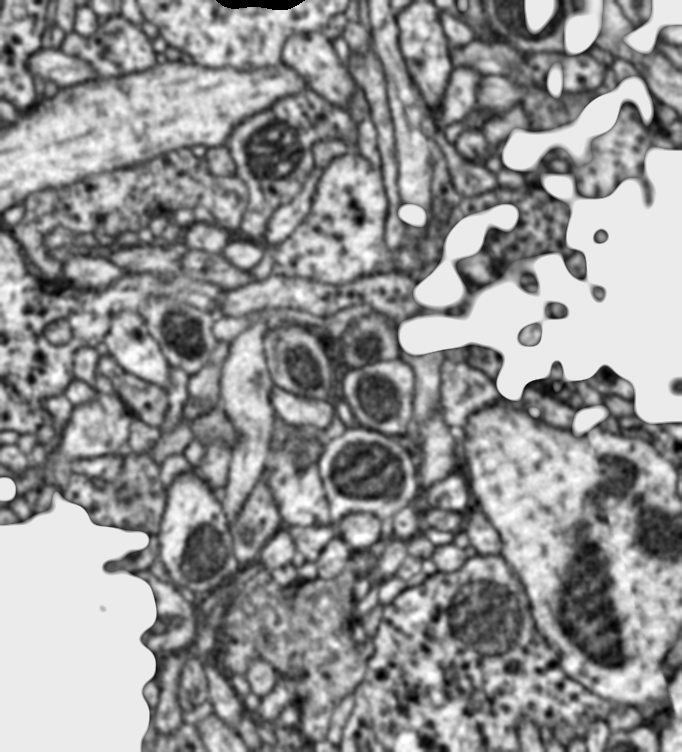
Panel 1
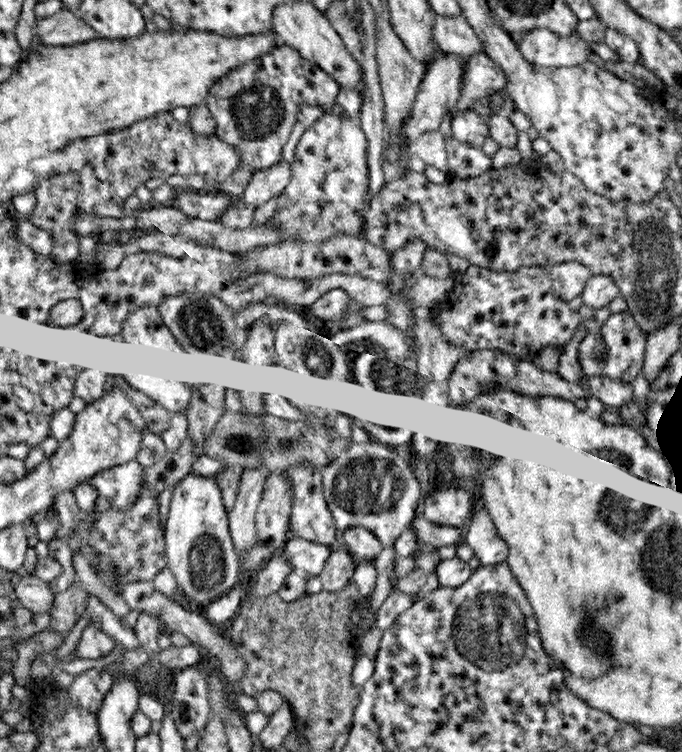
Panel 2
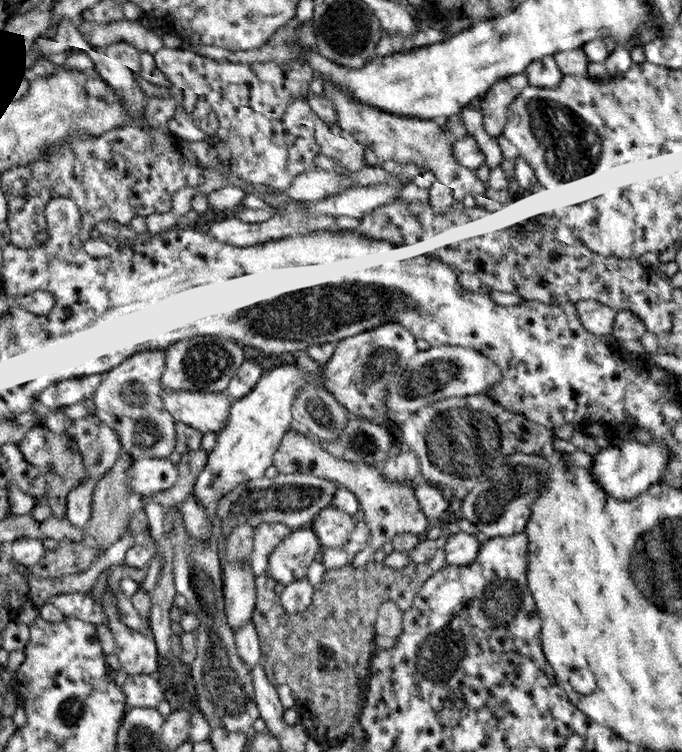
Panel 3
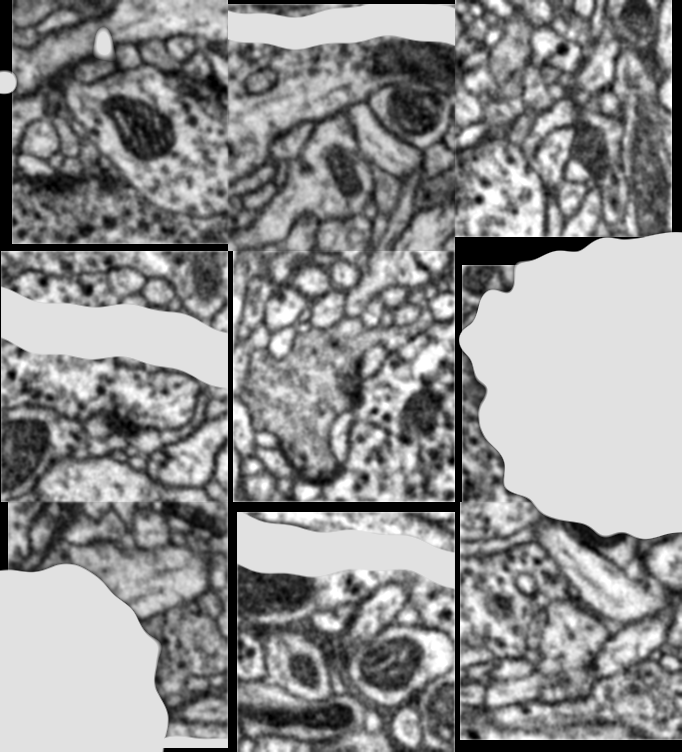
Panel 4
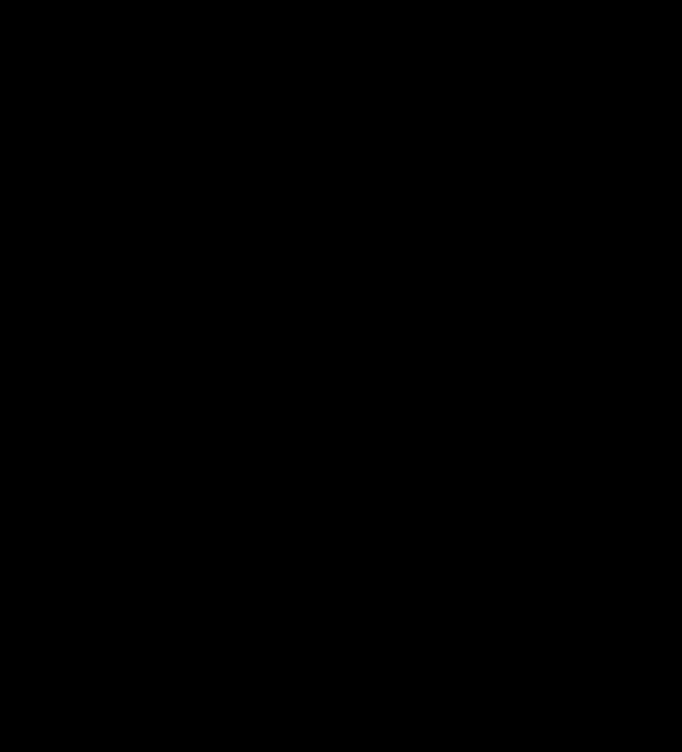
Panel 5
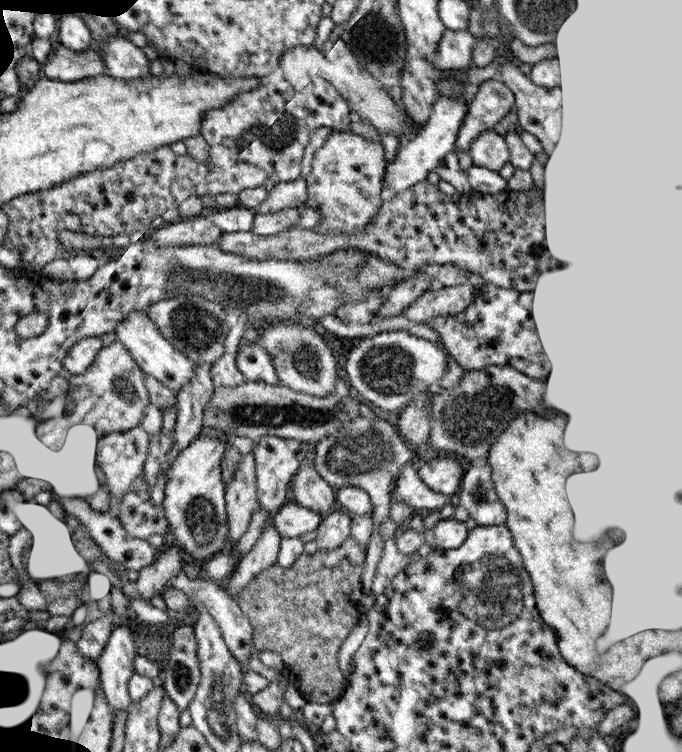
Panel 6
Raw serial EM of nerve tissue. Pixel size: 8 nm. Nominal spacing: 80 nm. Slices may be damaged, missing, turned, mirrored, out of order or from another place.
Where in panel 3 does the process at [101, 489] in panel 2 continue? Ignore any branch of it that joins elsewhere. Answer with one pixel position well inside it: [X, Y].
[147, 476]

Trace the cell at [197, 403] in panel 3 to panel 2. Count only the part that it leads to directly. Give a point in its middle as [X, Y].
[145, 333]

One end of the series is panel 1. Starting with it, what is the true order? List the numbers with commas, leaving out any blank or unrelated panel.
1, 2, 6, 4, 3

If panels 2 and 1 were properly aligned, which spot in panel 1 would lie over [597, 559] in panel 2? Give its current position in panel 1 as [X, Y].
[590, 551]

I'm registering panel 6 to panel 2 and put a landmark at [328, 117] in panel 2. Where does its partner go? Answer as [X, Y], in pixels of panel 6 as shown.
[346, 135]

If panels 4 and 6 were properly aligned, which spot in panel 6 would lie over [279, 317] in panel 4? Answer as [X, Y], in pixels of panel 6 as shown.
[284, 533]

